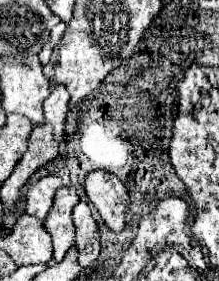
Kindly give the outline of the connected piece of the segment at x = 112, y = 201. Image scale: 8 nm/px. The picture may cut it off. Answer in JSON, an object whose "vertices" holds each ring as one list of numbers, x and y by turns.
{"vertices":[[92,171,86,177,86,195,96,205,100,217,112,231,126,227,126,213,130,209,130,195,126,185,108,171]]}

